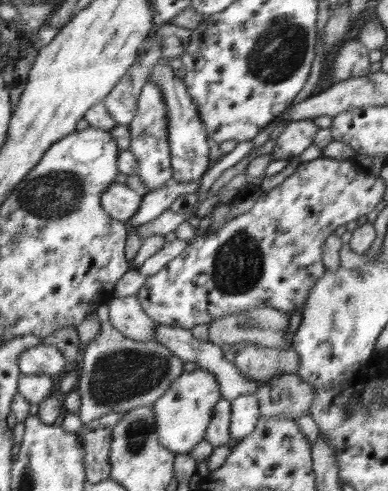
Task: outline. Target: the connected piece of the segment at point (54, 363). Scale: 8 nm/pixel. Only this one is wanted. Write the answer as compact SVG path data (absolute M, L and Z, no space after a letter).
M47 343L25 349L19 357L19 369L23 375L47 374L55 376L65 369L65 358L57 347Z

